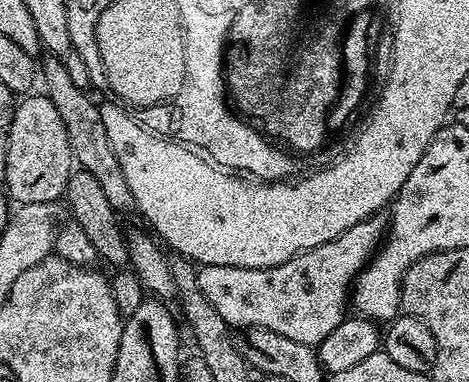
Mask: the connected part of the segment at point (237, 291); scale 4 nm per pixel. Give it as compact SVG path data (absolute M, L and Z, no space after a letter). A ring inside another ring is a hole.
M377 213L346 229L341 235L334 237L334 241L318 245L312 251L303 251L301 255L290 257L290 261L282 261L282 265L277 267L207 265L202 271L200 288L202 293L206 293L206 301L210 301L214 309L218 309L222 321L226 321L229 327L265 327L274 333L282 333L282 337L290 337L290 341L316 347L333 329L338 329L338 325L346 317L344 306L349 306L350 288L356 276L368 266L369 259L376 254L385 235L385 216Z

